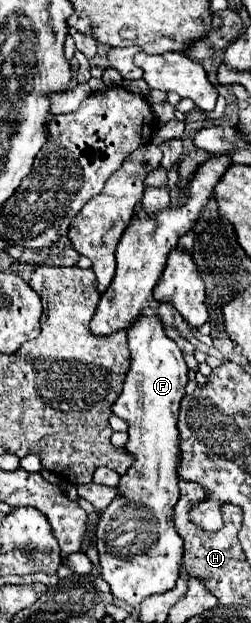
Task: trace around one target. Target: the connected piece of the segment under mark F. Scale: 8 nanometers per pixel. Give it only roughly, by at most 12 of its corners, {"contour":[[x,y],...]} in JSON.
{"contour":[[139,315],[131,351],[131,559],[121,503],[101,577],[131,607],[175,587],[181,349]]}

